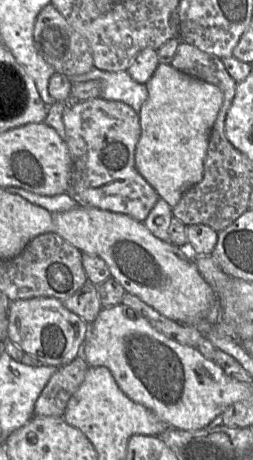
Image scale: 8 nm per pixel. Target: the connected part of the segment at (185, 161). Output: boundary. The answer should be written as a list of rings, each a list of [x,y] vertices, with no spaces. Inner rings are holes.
[[[160,63],[145,84],[148,98],[139,112],[141,134],[135,150],[135,167],[173,209],[182,195],[203,178],[208,141],[223,103],[223,93],[216,85],[185,74],[170,64]]]

